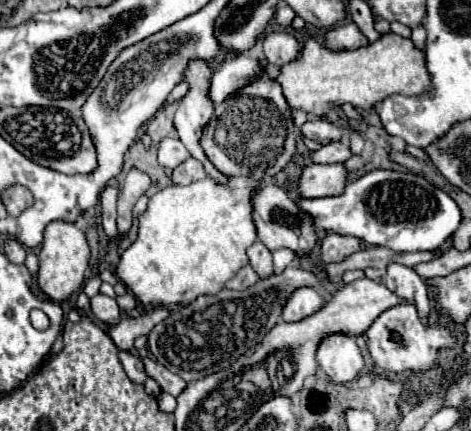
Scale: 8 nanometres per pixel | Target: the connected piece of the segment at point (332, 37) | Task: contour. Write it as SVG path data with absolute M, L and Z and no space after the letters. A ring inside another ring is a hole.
M346 23L346 25L330 27L324 33L324 43L332 51L352 51L352 49L368 45L368 39L358 31L354 23Z

